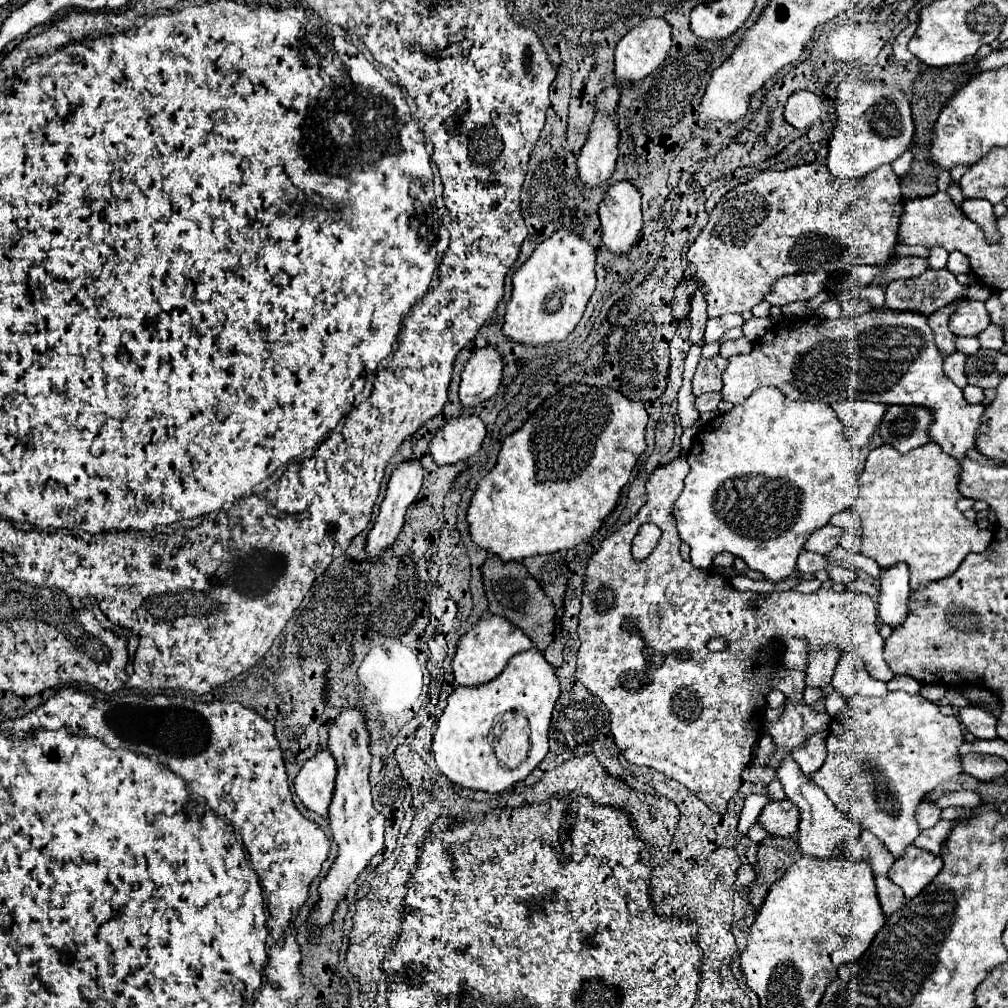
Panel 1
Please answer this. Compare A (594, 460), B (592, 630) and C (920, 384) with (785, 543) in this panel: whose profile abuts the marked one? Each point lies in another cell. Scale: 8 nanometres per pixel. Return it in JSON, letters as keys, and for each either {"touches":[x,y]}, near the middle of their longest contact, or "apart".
{"A":"apart","B":{"touches":[677,498]},"C":{"touches":[785,395]}}

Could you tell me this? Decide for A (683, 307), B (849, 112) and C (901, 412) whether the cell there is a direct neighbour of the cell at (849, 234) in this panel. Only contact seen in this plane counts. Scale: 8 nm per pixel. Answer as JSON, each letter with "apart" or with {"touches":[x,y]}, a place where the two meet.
{"A":{"touches":[696,282]},"B":{"touches":[856,177]},"C":"apart"}

